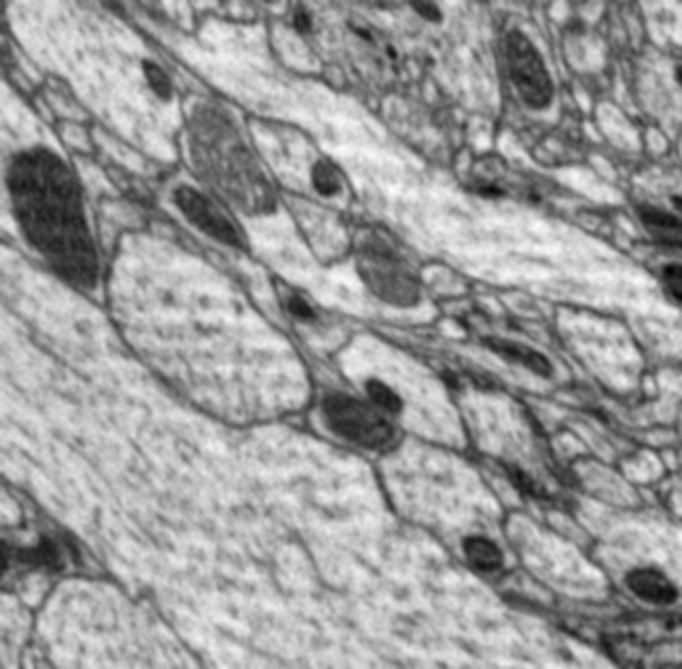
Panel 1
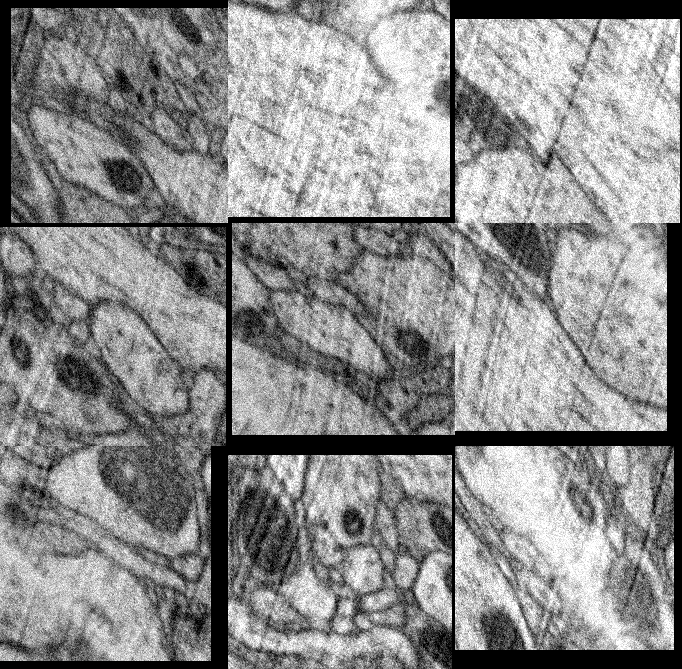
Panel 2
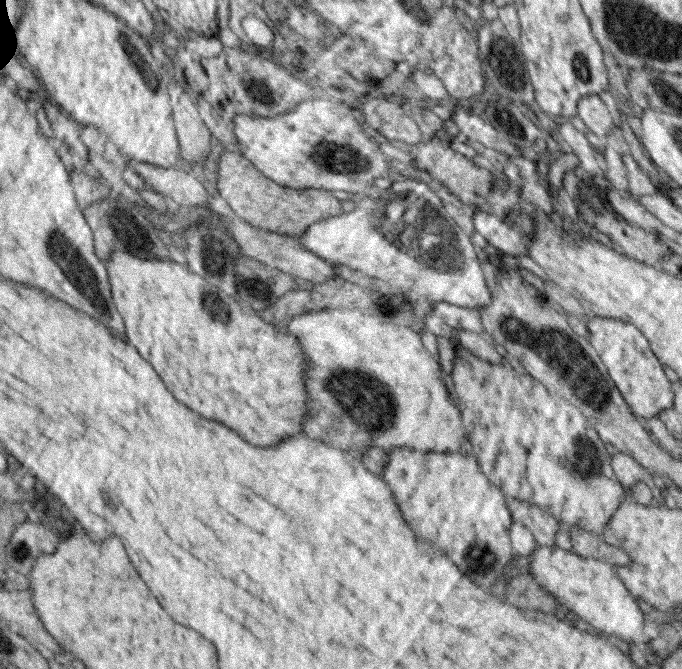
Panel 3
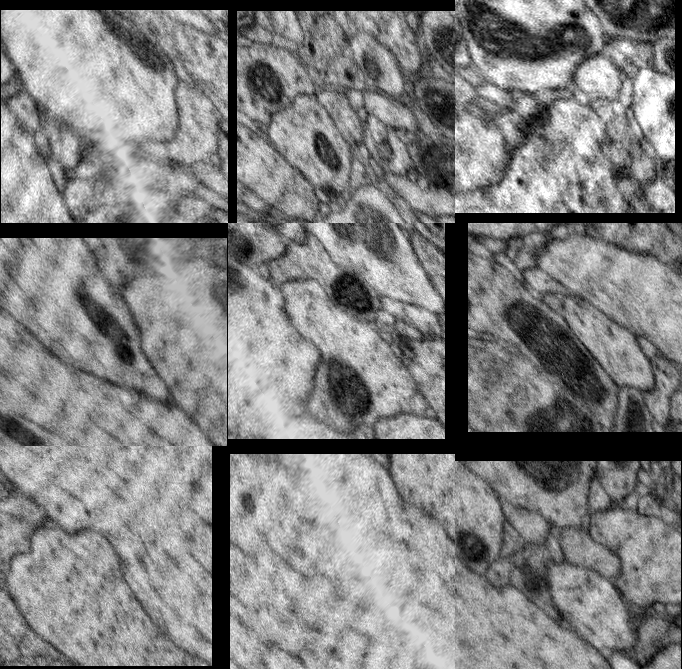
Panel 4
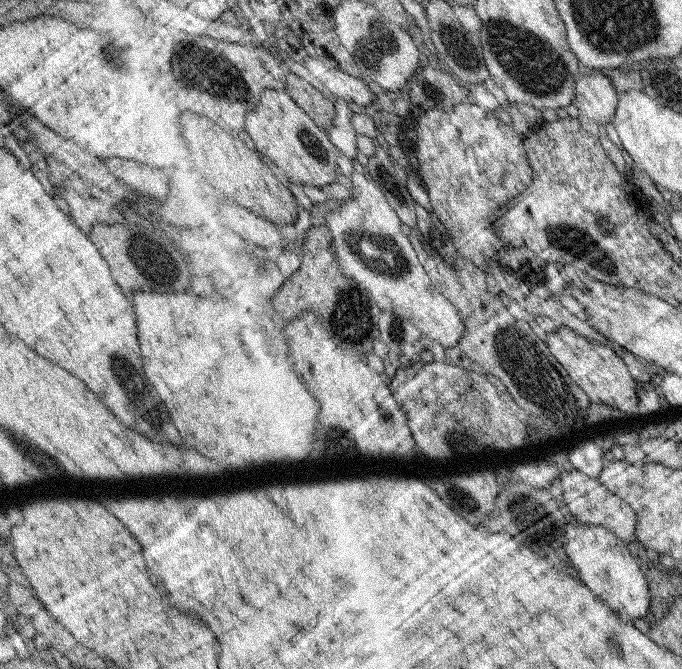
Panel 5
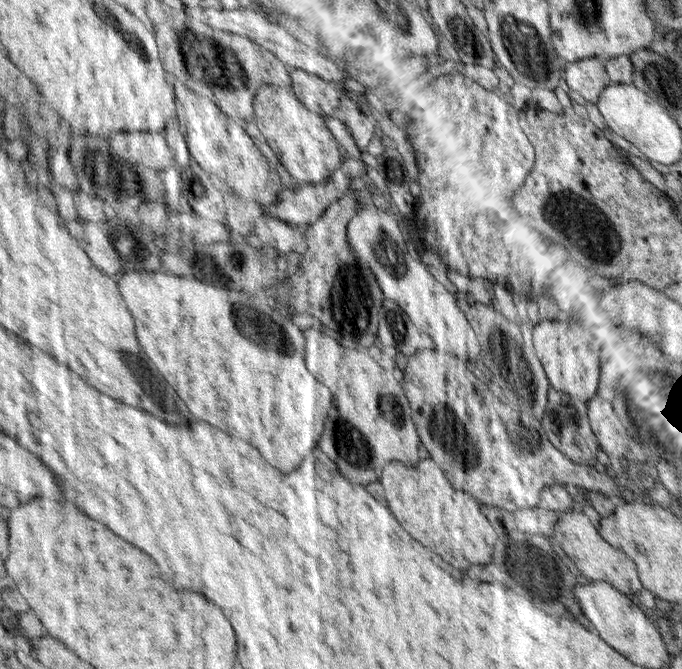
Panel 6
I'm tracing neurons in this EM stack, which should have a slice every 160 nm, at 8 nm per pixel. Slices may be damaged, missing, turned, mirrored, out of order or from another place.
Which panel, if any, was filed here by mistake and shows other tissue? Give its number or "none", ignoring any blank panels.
none

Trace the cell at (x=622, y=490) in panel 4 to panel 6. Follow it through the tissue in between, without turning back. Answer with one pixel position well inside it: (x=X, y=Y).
(x=566, y=423)

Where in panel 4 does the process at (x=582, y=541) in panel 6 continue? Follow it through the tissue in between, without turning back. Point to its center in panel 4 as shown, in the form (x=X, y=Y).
(x=578, y=549)

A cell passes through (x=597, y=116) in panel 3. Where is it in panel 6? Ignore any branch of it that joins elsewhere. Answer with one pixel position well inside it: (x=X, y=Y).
(x=590, y=78)

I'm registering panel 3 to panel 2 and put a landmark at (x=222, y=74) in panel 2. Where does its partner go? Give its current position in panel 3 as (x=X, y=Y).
(x=465, y=59)

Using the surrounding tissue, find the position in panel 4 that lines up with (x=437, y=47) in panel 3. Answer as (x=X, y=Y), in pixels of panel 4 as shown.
(x=388, y=40)

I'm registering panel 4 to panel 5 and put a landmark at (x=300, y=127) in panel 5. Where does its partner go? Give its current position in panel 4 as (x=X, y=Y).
(x=310, y=126)

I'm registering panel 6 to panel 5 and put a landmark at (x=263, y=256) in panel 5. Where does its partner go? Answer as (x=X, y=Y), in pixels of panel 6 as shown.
(x=271, y=260)

